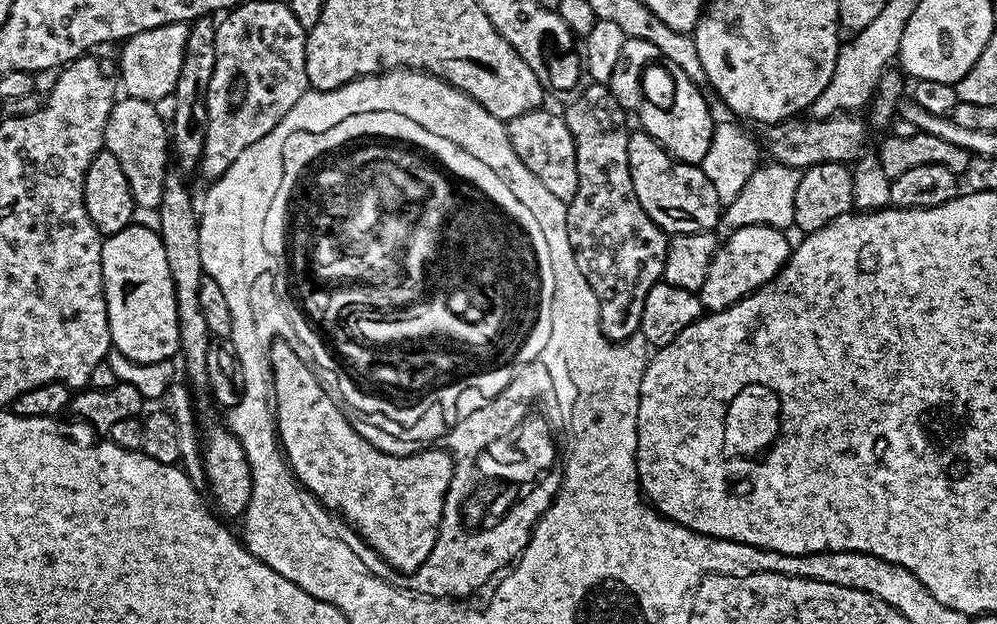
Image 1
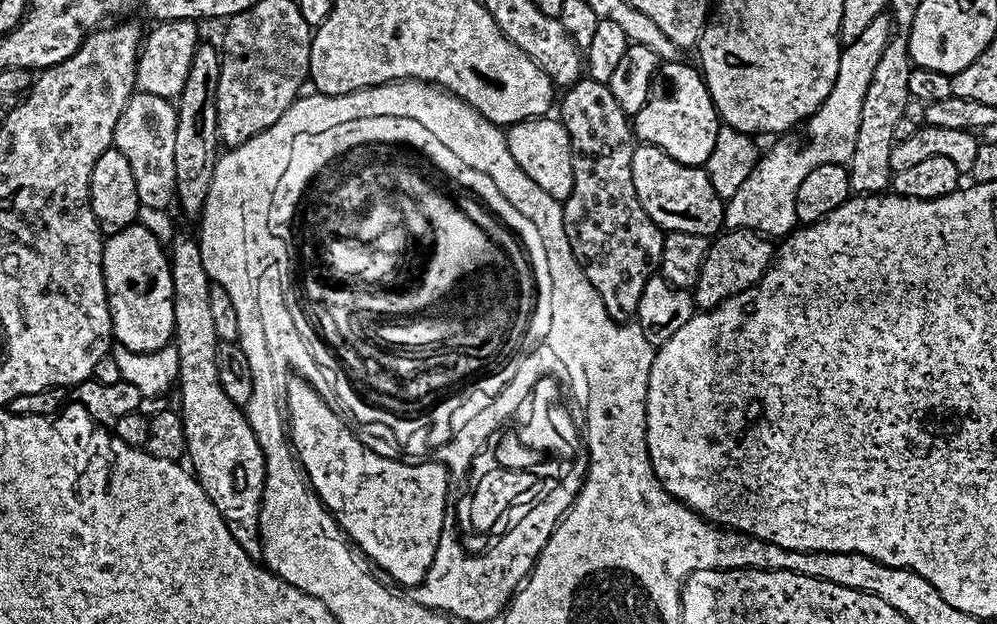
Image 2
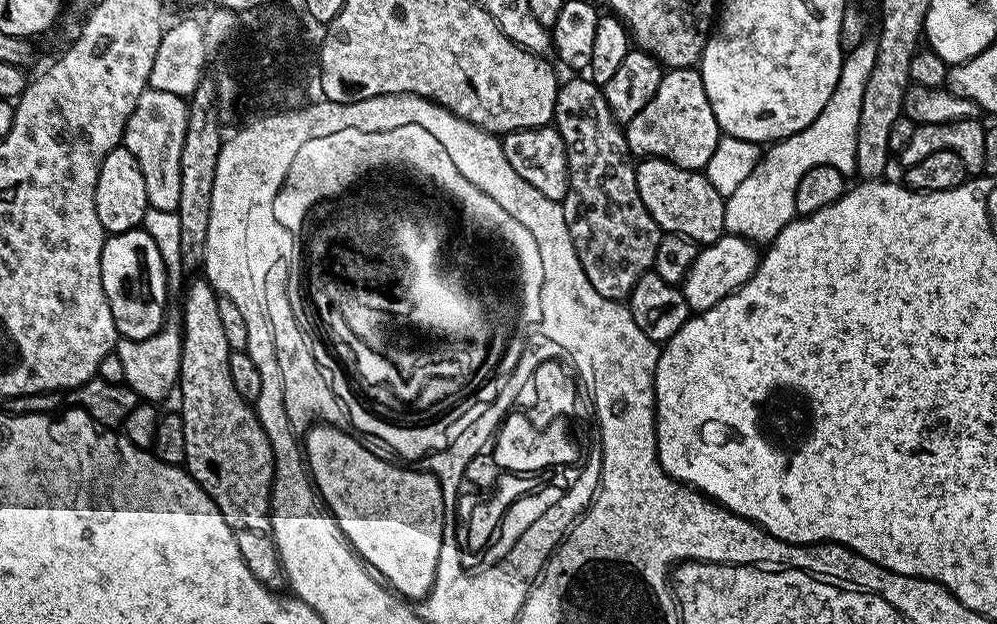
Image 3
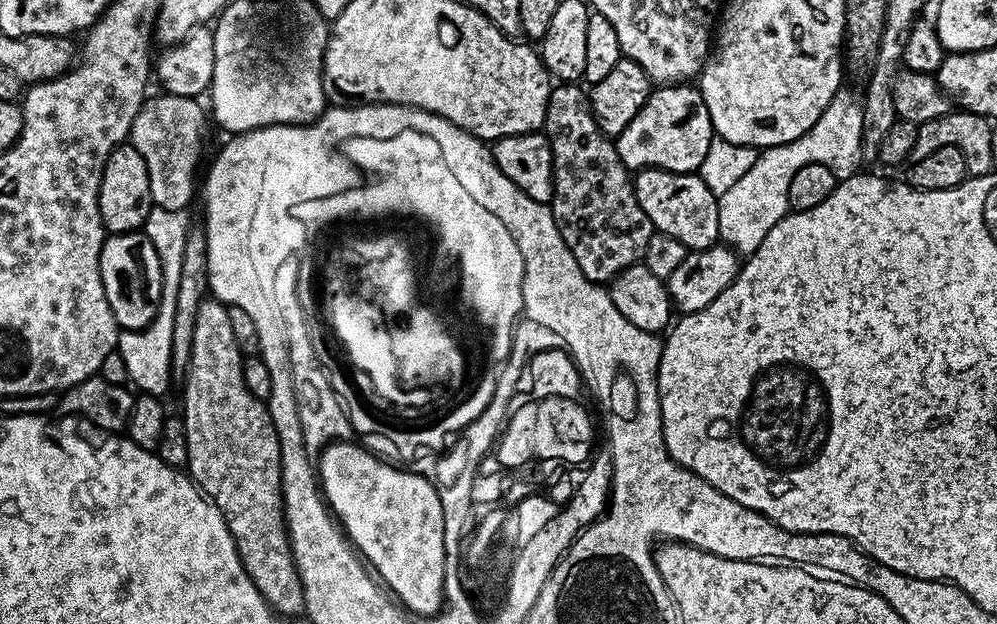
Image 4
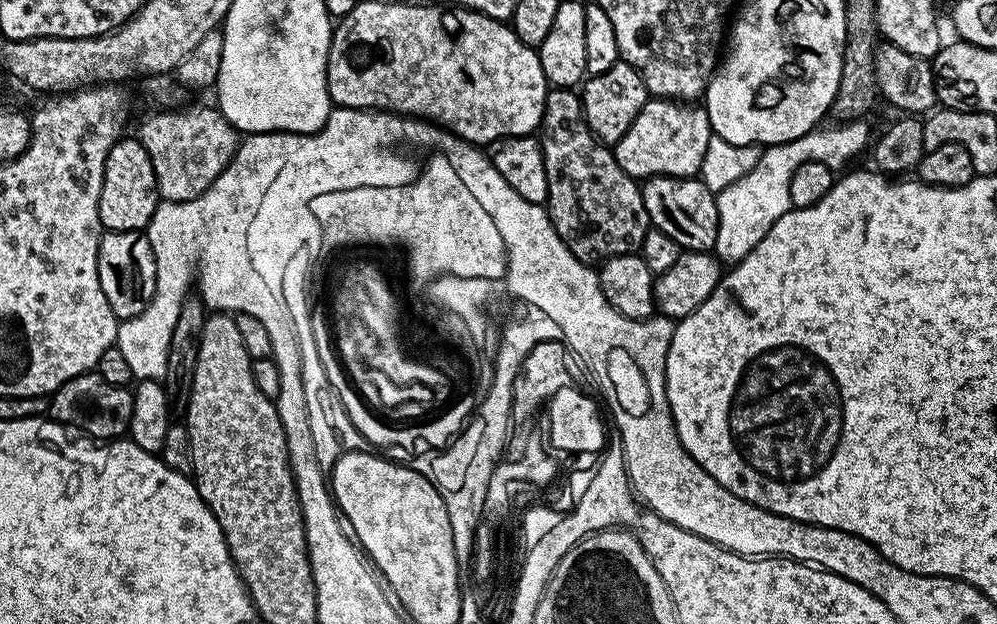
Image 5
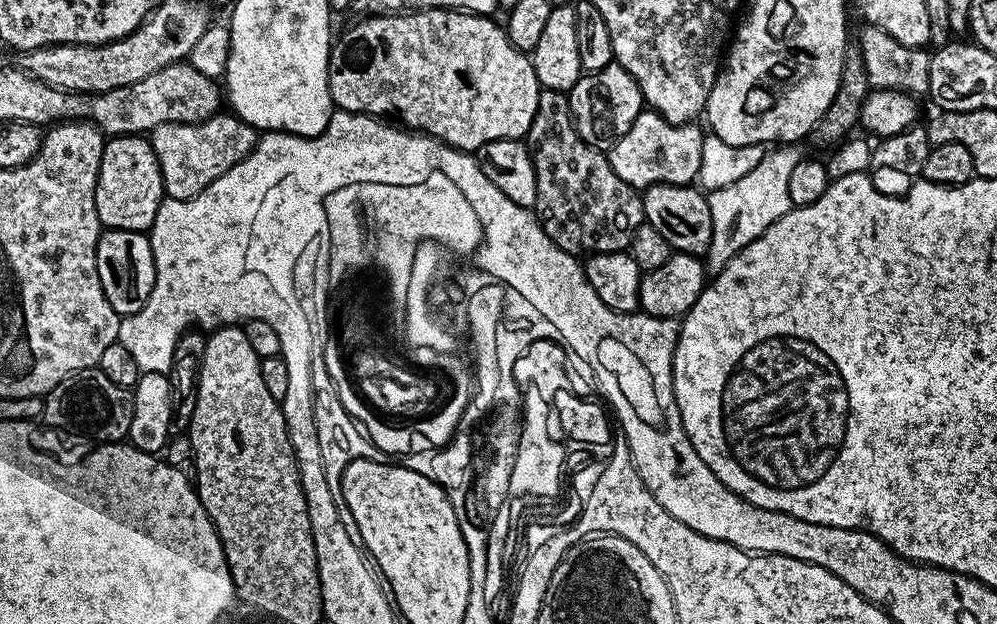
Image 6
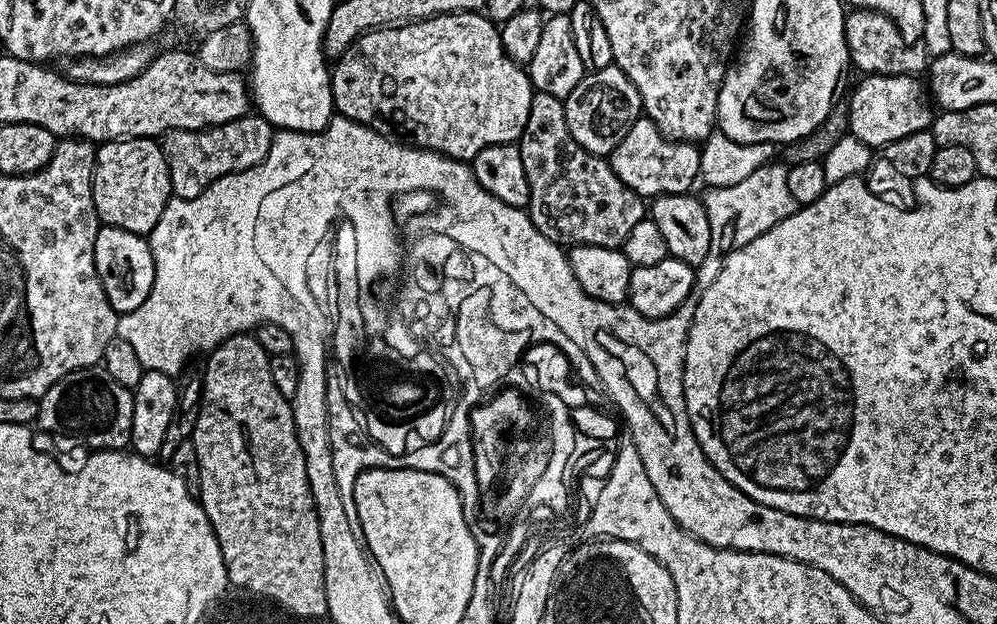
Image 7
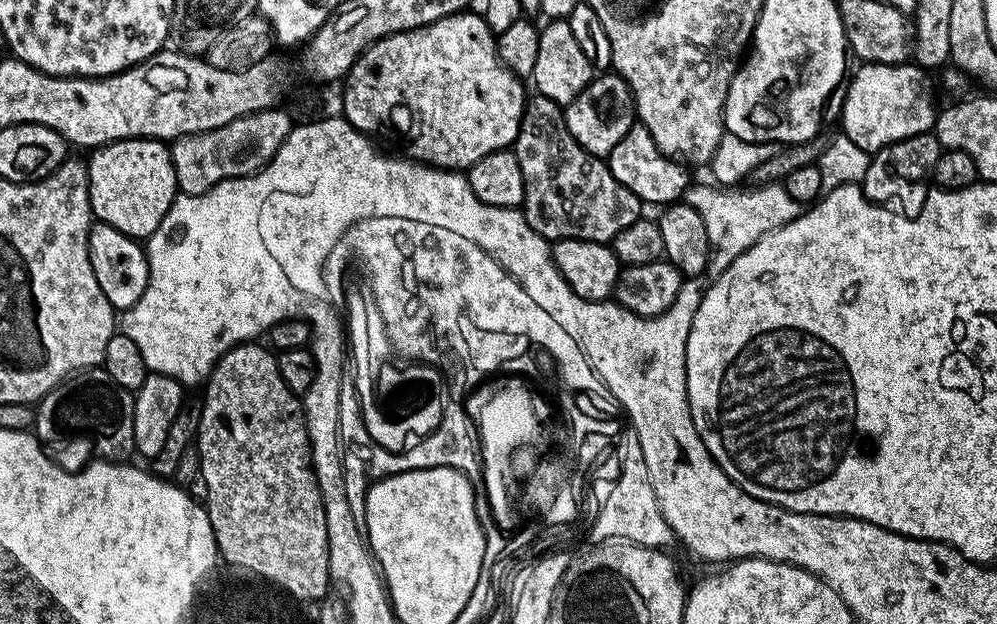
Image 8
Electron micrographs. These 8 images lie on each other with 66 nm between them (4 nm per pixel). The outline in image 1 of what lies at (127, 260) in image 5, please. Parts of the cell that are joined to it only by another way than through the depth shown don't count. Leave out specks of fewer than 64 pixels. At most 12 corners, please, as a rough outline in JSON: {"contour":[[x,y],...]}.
{"contour":[[159,231],[100,246],[112,348],[135,364],[180,351]]}

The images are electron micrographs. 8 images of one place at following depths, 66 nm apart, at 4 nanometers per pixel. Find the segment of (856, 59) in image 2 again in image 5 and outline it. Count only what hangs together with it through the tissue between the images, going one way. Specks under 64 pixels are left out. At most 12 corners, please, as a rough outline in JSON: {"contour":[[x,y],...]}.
{"contour":[[864,120],[767,145],[750,174],[715,193],[714,255],[731,266],[792,211],[802,162],[848,164]]}

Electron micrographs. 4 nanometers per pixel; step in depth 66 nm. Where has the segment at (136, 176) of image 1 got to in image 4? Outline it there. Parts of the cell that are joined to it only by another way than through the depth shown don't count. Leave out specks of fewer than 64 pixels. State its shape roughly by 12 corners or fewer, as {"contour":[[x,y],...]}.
{"contour":[[149,95],[130,143],[150,198],[184,212],[192,200],[206,108]]}

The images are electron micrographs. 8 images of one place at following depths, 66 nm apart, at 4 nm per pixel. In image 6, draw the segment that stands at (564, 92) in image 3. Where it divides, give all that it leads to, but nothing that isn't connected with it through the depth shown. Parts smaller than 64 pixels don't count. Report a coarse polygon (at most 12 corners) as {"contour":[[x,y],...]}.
{"contour":[[541,88],[534,211],[573,254],[631,249],[641,193]]}

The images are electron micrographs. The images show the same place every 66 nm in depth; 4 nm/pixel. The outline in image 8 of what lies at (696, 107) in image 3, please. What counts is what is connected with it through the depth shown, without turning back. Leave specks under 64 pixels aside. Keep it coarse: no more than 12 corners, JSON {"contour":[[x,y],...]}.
{"contour":[[639,122],[606,163],[645,205],[675,204],[689,169]]}

